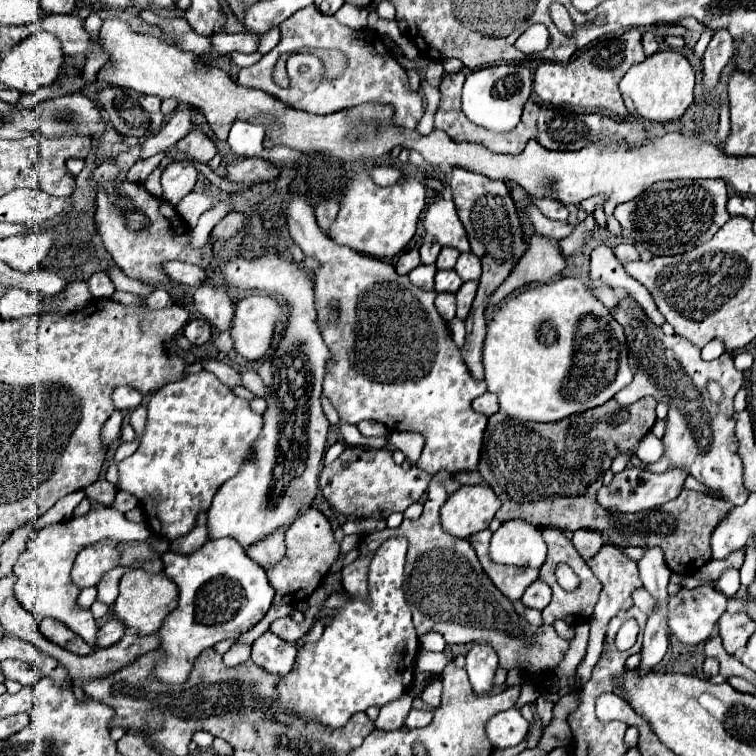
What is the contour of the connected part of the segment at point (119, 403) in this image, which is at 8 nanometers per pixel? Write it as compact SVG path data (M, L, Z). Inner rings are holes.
M118 386L112 396L118 410L134 410L142 402L142 394L130 386Z

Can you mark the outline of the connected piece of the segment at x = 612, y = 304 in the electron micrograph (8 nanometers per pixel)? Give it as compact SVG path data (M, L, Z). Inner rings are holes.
M610 287L595 288L593 293L610 310L613 310L619 302Z

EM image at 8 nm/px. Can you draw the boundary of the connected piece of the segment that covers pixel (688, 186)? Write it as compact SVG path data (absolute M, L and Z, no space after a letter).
M674 180L674 182L656 182L646 190L646 194L640 194L638 198L618 204L614 210L614 218L622 224L624 236L632 242L642 244L646 250L650 250L656 256L672 256L672 254L684 254L696 246L702 246L708 242L718 228L722 228L722 220L726 222L730 214L726 212L726 184L722 180Z

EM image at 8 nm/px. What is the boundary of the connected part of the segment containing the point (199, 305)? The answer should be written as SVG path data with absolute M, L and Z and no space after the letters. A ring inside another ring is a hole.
M202 284L192 292L192 300L196 310L206 316L206 322L210 322L214 328L226 330L230 326L234 316L234 302L224 286Z

